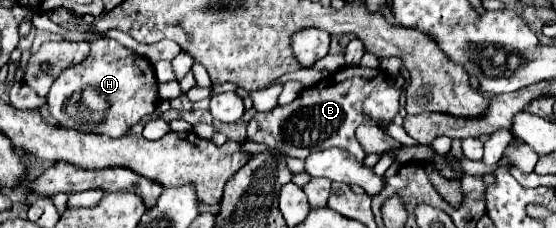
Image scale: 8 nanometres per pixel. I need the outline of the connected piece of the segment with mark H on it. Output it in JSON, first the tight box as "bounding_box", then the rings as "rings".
{"bounding_box":[46,39,158,137],"rings":[[[94,39],[88,43],[88,57],[66,69],[50,87],[46,97],[50,115],[62,127],[82,129],[96,127],[96,133],[120,137],[130,131],[134,123],[152,115],[158,107],[158,81],[152,63],[136,51],[120,45],[114,39]]]}

